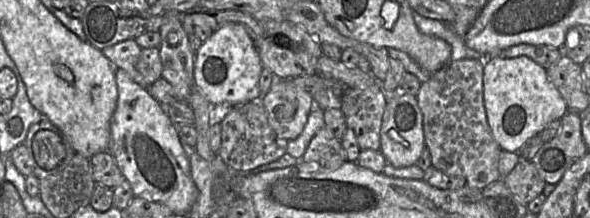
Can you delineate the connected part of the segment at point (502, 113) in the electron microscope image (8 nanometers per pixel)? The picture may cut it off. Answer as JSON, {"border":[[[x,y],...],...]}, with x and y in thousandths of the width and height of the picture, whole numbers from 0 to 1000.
{"border":[[[898,257],[831,261],[822,284],[822,381],[831,573],[851,688],[880,693],[895,638],[966,505],[954,413],[931,353],[931,317]]]}

